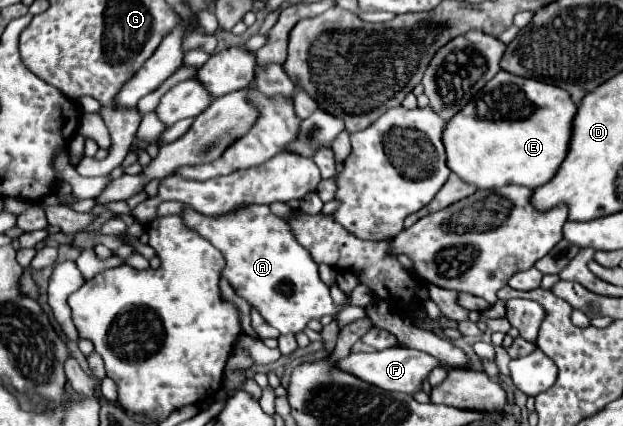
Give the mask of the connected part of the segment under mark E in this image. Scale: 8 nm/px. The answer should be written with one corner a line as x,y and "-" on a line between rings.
499,71
443,131
447,165
477,189
523,185
535,189
547,183
567,155
571,121
577,105
569,93
535,79

